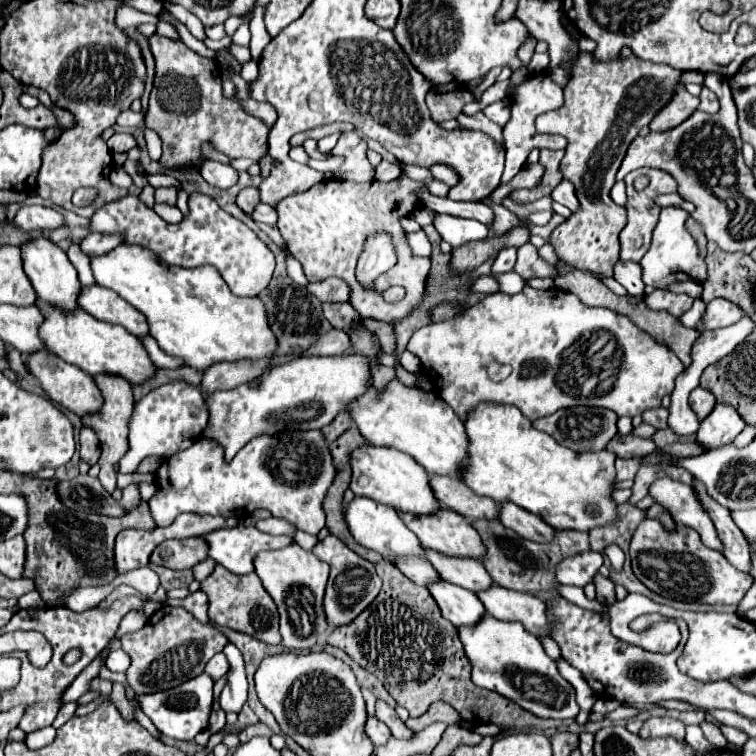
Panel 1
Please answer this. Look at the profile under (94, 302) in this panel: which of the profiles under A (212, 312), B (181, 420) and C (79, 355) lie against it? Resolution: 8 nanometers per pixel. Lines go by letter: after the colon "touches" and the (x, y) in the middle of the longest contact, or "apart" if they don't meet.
A: touches (129, 304)
B: apart
C: touches (110, 322)

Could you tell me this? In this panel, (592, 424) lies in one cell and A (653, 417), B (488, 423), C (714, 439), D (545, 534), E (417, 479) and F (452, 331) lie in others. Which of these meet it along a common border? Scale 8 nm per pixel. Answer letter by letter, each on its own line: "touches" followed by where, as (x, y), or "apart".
A: apart
B: touches (562, 444)
C: apart
D: apart
E: apart
F: touches (578, 405)

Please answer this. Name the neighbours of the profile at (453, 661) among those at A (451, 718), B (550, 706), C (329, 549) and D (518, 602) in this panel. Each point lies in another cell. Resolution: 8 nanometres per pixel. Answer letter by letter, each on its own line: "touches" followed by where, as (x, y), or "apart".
A: touches (434, 702)
B: touches (471, 668)
C: touches (368, 604)
D: apart

